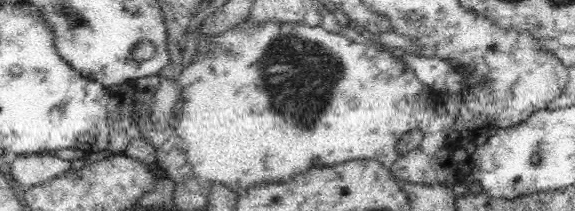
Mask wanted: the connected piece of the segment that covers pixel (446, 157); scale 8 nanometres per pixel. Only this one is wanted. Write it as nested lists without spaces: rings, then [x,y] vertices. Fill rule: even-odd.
[[[245,18],[241,24],[235,24],[219,34],[206,36],[208,52],[201,53],[197,48],[192,60],[184,66],[180,85],[180,103],[177,112],[170,121],[169,127],[182,139],[185,144],[186,172],[197,183],[207,186],[211,182],[221,183],[230,188],[237,195],[244,194],[247,189],[257,182],[285,182],[303,171],[319,168],[319,166],[331,166],[357,159],[373,159],[379,161],[392,171],[396,178],[423,184],[442,184],[452,190],[453,185],[460,182],[461,175],[457,170],[457,162],[452,159],[453,152],[460,148],[460,135],[456,136],[456,118],[447,114],[444,102],[430,86],[423,84],[415,74],[413,67],[397,62],[386,50],[377,50],[368,46],[361,37],[351,36],[345,33],[332,33],[320,26],[307,26],[301,22],[287,22],[287,24],[274,24],[263,22],[261,26],[250,26]],[[418,129],[422,133],[420,145],[411,152],[401,155],[395,149],[395,142],[403,137],[403,134]]]

